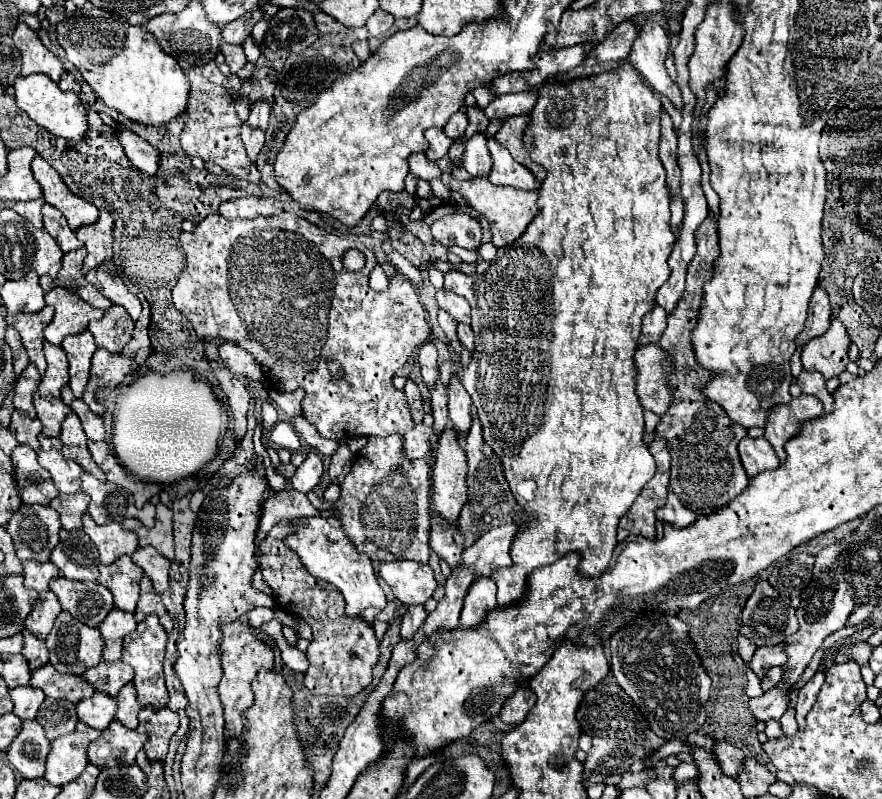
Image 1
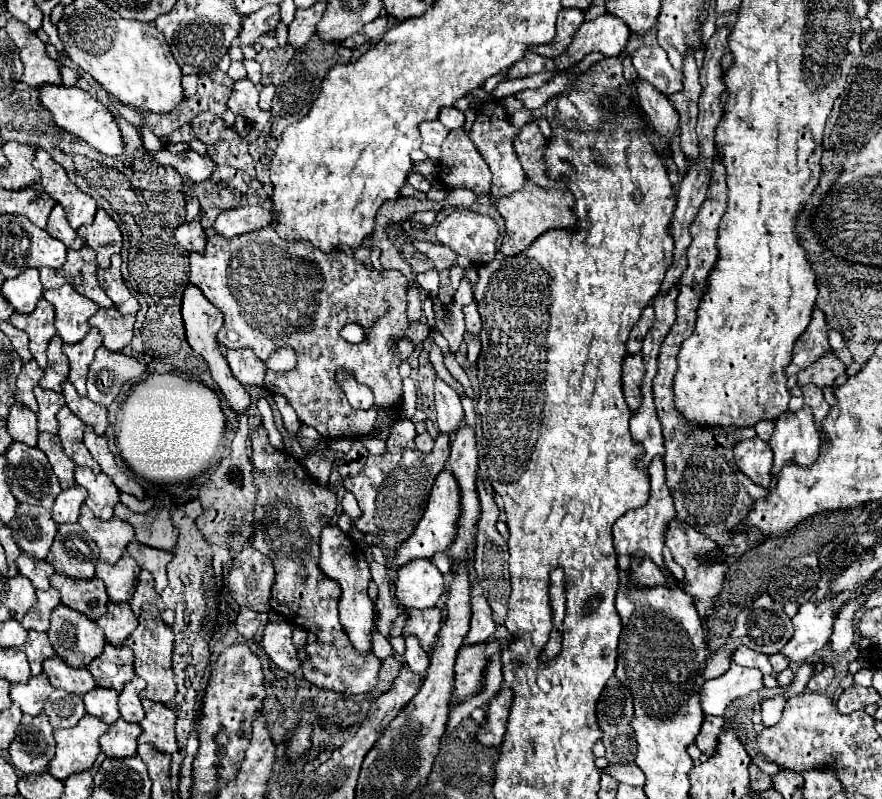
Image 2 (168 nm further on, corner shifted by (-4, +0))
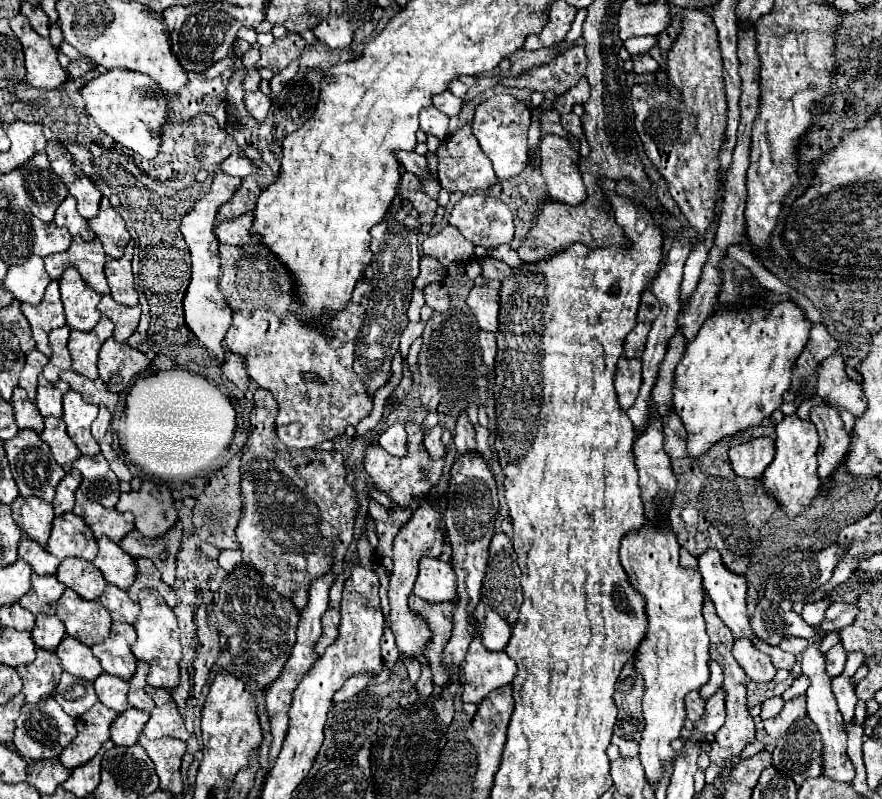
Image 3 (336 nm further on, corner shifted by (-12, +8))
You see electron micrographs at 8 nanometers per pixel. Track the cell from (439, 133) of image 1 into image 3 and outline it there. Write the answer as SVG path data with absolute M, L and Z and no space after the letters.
M434 106L424 108L420 112L420 130L428 136L436 136L438 140L444 140L448 132L448 116L438 112Z

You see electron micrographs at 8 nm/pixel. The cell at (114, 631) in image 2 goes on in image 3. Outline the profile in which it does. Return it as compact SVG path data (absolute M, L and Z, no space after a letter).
M108 586L102 596L100 596L100 604L110 612L114 622L126 622L126 624L134 624L136 616L140 614L140 604L132 602L128 598L126 590L120 590L116 586Z

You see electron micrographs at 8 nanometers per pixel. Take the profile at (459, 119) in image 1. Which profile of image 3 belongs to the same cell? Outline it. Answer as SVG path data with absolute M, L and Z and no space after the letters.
M442 92L442 94L438 94L438 96L434 96L432 98L432 102L434 102L434 108L436 110L440 110L442 114L446 114L446 116L458 116L460 114L460 110L462 110L462 106L464 106L464 102L460 100L460 98L456 98L452 92Z

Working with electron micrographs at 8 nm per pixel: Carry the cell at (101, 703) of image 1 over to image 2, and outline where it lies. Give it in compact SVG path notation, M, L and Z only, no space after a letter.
M94 688L92 692L84 694L86 712L104 720L106 724L112 724L120 718L118 710L118 692L110 688Z

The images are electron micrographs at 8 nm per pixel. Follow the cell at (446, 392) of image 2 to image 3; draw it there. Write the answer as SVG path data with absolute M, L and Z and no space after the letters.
M462 412L458 416L458 422L456 422L456 430L454 430L454 444L456 444L456 450L460 454L464 452L474 452L476 450L476 440L474 440L474 428L468 420L468 414Z

